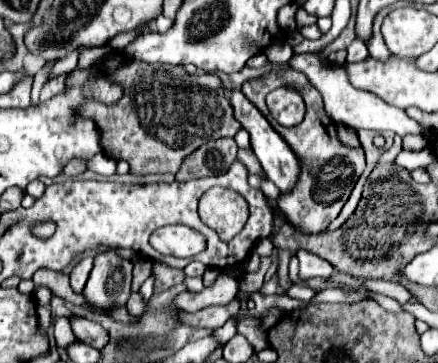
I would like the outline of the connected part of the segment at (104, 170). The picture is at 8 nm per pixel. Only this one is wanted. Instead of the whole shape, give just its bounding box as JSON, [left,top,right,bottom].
[88,151,117,176]

